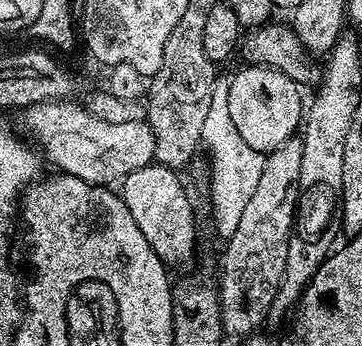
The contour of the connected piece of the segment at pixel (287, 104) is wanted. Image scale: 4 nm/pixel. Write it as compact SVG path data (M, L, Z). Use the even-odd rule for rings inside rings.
M239 66L238 72L230 75L230 88L228 89L228 112L236 131L240 137L251 146L252 149L261 153L275 151L284 141L290 139L299 130L304 119L304 99L299 84L293 83L284 73L280 73L271 67Z

